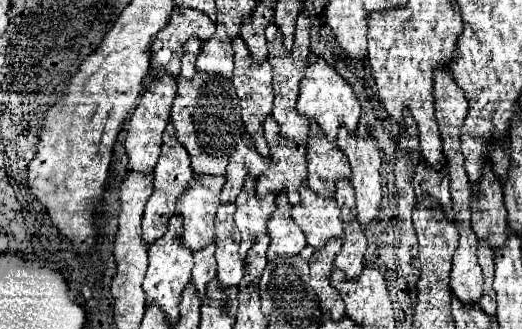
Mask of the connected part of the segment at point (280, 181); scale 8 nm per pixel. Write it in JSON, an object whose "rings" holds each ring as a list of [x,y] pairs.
{"rings":[[[272,116],[264,120],[264,138],[272,152],[270,168],[258,178],[256,194],[264,198],[264,194],[280,194],[282,190],[288,192],[288,200],[292,206],[300,200],[300,186],[306,182],[308,162],[306,162],[306,148],[292,144],[278,134],[278,124]]]}

